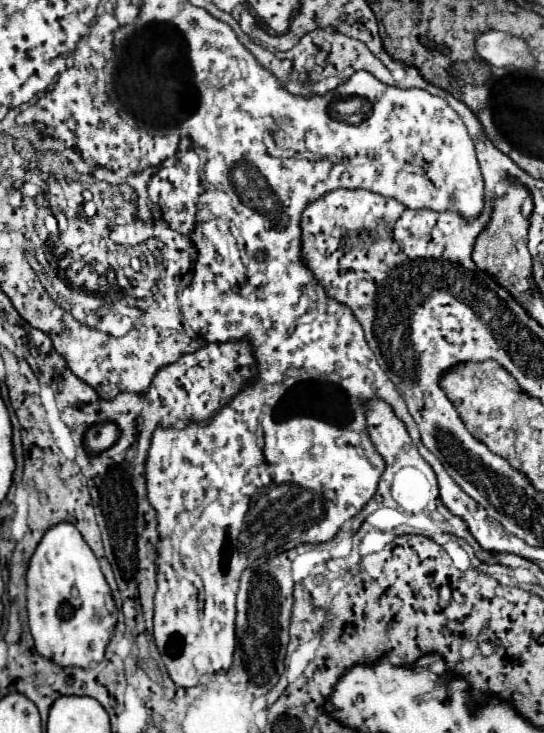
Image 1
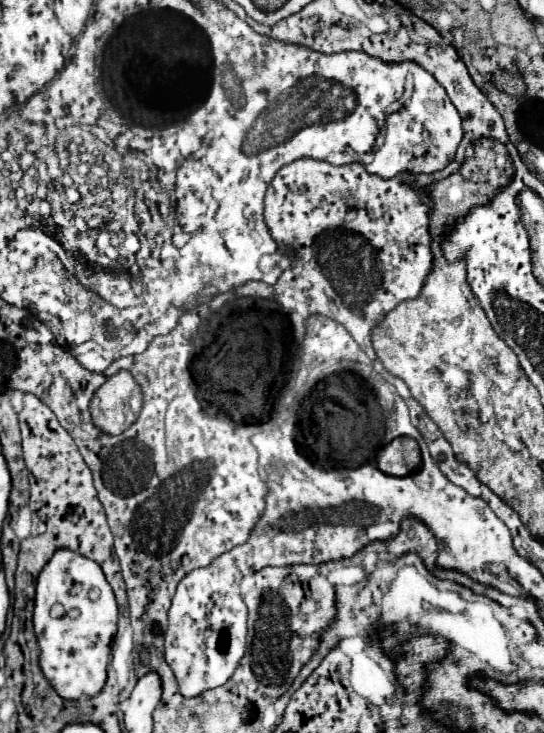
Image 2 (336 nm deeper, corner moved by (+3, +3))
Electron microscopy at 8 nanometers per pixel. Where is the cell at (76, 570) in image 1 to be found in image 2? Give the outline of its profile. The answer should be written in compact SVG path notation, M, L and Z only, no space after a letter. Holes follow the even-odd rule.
M58 549L36 579L34 631L40 645L42 673L62 699L78 699L84 693L96 695L102 691L110 661L110 643L116 635L116 623L118 605L102 567L80 553ZM54 603L64 605L64 617L50 617L50 607Z

